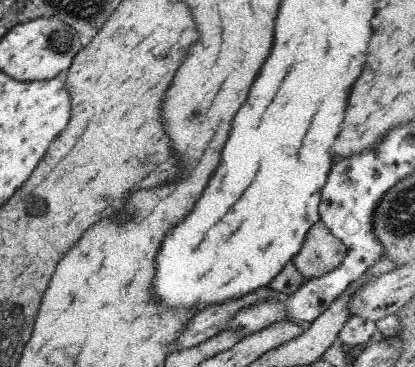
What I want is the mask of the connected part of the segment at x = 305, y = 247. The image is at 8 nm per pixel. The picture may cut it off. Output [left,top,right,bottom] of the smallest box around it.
[290,220,347,279]

